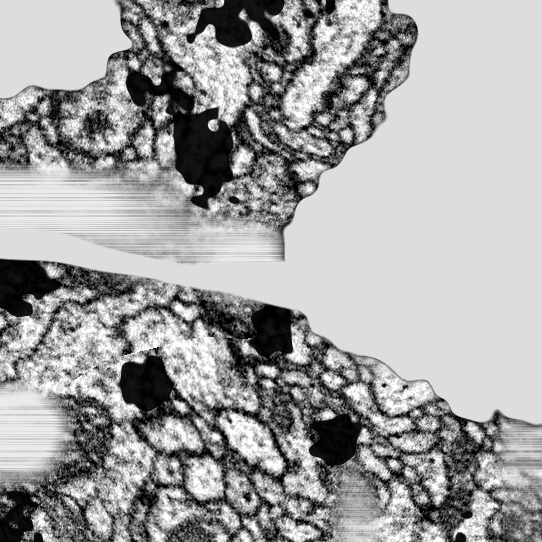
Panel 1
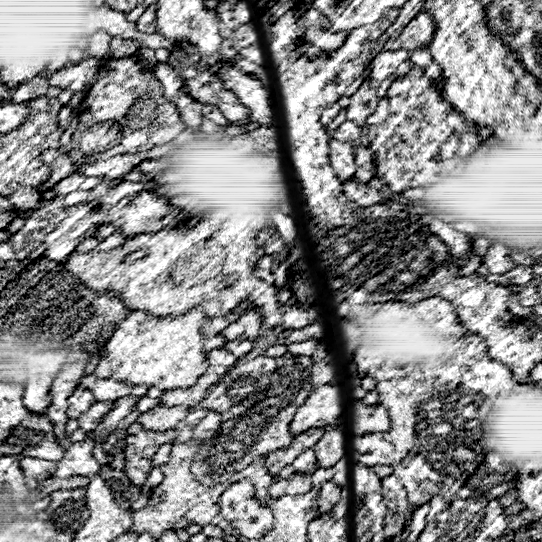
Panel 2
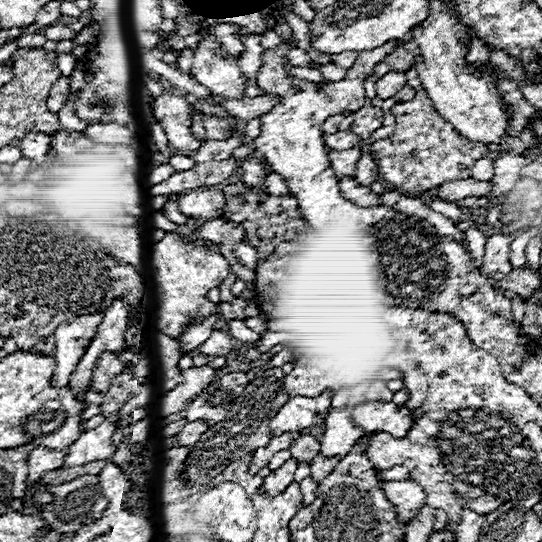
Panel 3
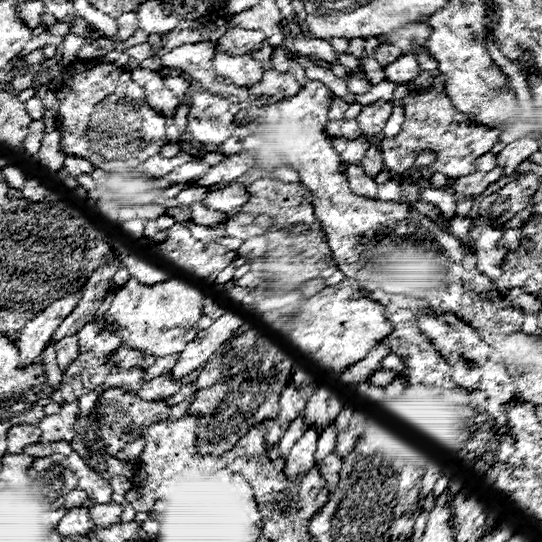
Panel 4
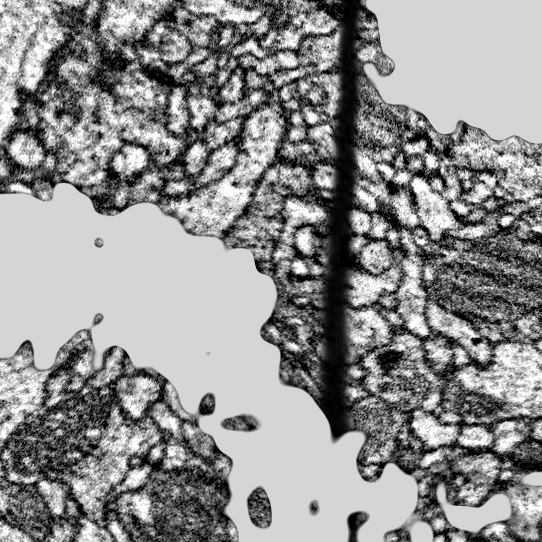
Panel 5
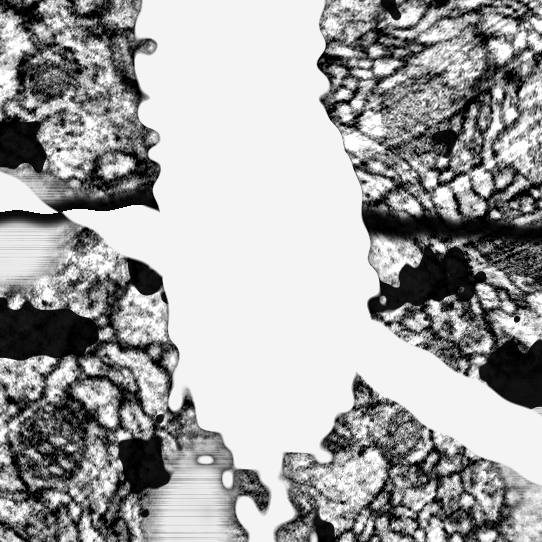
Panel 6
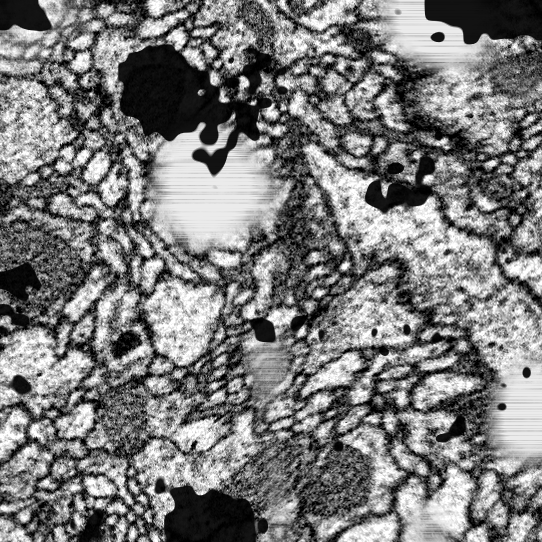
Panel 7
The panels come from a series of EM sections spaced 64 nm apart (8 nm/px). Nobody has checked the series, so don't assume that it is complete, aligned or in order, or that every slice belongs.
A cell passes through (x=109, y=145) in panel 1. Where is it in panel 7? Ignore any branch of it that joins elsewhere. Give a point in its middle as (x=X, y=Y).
(x=496, y=77)

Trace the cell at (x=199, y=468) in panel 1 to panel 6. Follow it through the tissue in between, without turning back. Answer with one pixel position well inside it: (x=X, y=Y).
(x=150, y=378)

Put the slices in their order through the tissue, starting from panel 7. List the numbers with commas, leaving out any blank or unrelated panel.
7, 6, 5, 4, 3, 2, 1

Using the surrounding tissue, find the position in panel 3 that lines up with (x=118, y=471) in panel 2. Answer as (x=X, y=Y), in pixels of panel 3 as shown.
(x=138, y=485)

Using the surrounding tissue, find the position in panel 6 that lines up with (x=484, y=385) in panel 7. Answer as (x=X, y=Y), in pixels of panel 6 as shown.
(x=56, y=393)

